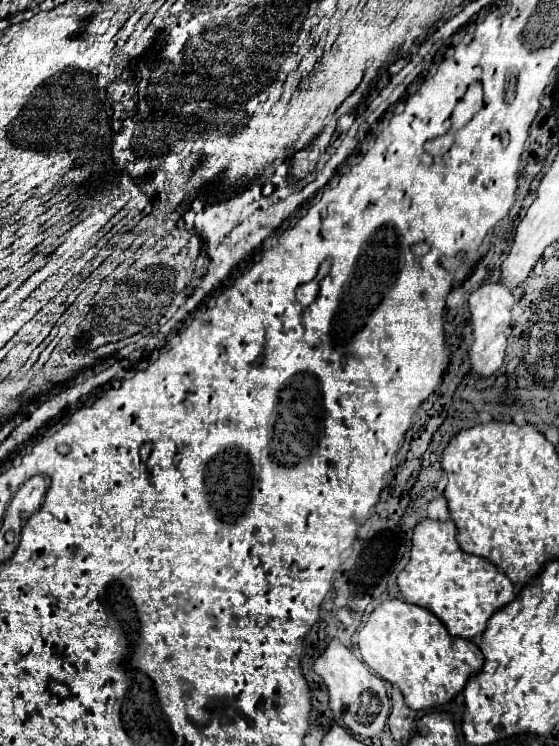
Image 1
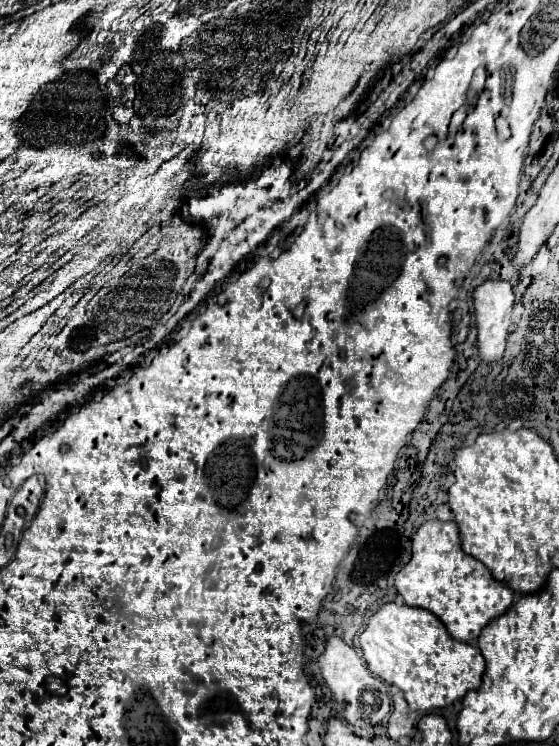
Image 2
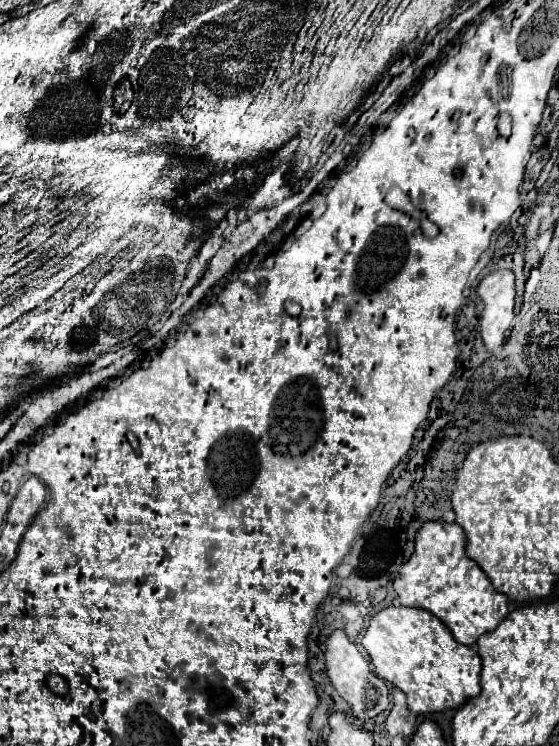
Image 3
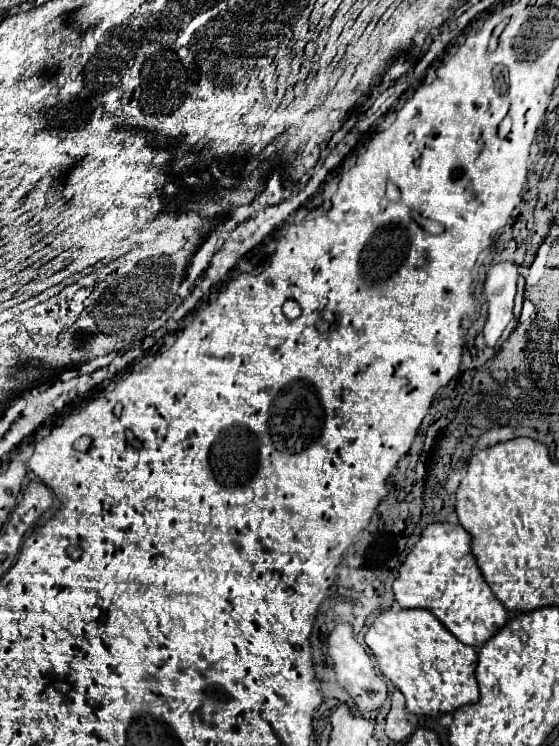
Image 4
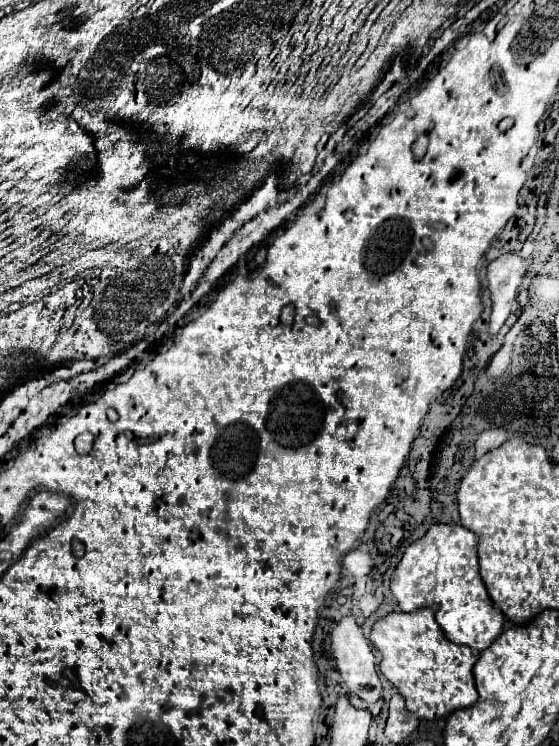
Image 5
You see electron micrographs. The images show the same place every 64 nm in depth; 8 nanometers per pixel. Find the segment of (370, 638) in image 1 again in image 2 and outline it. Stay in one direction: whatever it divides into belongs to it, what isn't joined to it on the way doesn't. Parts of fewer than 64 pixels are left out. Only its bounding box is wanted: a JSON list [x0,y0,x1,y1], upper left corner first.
[360,602,486,712]

